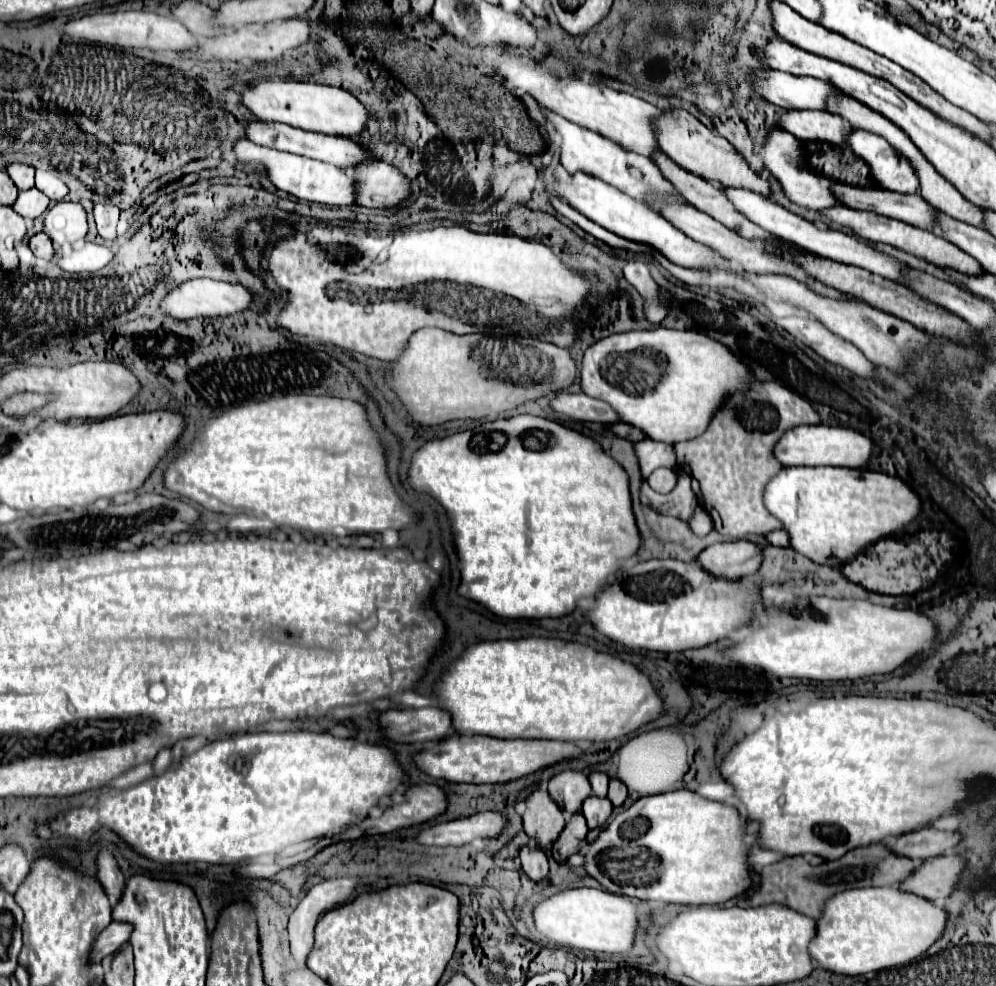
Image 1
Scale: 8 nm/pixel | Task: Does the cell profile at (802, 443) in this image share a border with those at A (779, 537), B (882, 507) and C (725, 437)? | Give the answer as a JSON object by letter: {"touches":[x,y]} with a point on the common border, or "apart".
{"A":"apart","B":{"touches":[826,465]},"C":{"touches":[784,434]}}

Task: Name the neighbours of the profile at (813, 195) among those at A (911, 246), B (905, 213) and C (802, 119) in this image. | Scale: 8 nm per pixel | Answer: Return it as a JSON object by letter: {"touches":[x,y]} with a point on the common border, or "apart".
{"A":{"touches":[831,207]},"B":{"touches":[835,194]},"C":{"touches":[791,134]}}

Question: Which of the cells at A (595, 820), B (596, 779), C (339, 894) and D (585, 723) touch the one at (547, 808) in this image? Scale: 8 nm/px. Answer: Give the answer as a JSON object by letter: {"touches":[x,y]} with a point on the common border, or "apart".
{"A":"apart","B":"apart","C":"apart","D":"apart"}

